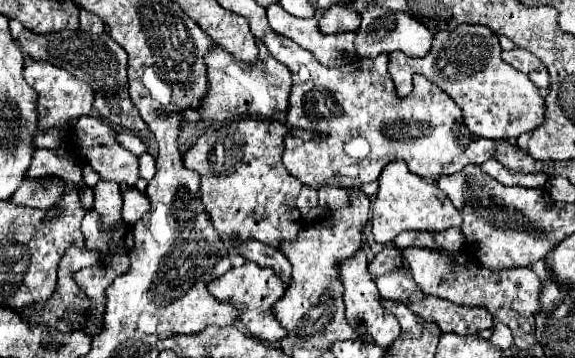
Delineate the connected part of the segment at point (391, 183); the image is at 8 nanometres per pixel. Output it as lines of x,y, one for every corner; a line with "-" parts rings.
392,160
384,166
378,178
378,194
372,204
372,234
376,242
392,242
404,230
446,230
450,226
460,228
460,212
444,196
444,192
430,180
416,176
402,160

